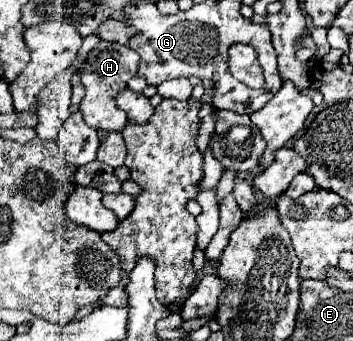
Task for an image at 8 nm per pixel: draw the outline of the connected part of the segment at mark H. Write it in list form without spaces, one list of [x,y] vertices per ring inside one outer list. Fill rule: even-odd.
[[[99,41],[91,51],[89,57],[81,69],[81,83],[85,87],[85,97],[79,105],[83,119],[93,127],[93,129],[103,129],[103,131],[123,131],[125,127],[125,113],[117,109],[115,97],[121,93],[131,77],[137,73],[137,53],[133,53],[129,47],[119,45],[119,43],[109,43],[109,41]]]

